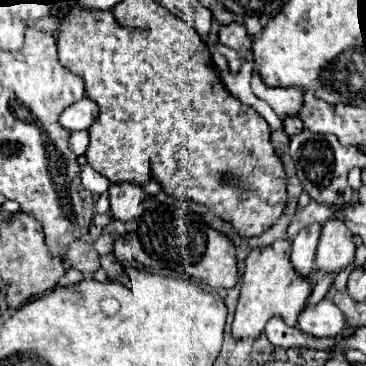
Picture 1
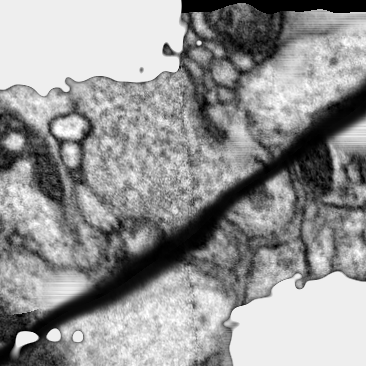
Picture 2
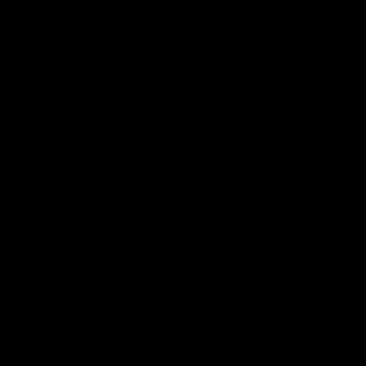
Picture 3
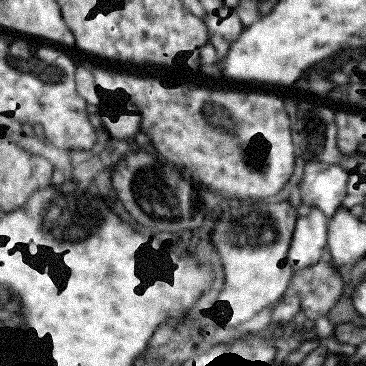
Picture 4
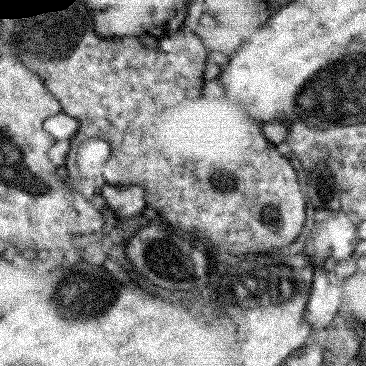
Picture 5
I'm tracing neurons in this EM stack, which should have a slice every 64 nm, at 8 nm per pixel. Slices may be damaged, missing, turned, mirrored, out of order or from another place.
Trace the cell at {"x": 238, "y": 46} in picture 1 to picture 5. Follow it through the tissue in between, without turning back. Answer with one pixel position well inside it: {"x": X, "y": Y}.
{"x": 223, "y": 39}

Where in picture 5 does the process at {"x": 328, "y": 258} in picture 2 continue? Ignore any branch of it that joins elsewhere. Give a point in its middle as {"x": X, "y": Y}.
{"x": 328, "y": 295}

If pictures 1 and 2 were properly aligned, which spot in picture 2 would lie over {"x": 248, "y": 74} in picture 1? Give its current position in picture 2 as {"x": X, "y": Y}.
{"x": 244, "y": 115}

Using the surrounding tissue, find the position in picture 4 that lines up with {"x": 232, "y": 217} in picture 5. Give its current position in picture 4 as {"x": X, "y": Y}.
{"x": 221, "y": 160}

